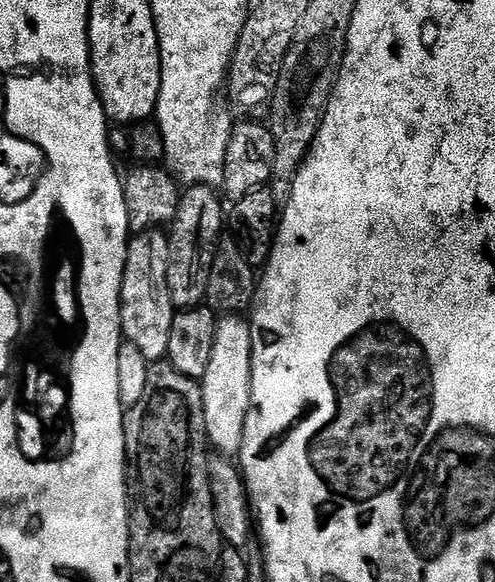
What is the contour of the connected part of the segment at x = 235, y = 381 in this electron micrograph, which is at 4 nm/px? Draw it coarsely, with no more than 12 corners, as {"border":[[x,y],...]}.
{"border":[[218,318],[199,382],[208,446],[240,456],[251,329]]}

